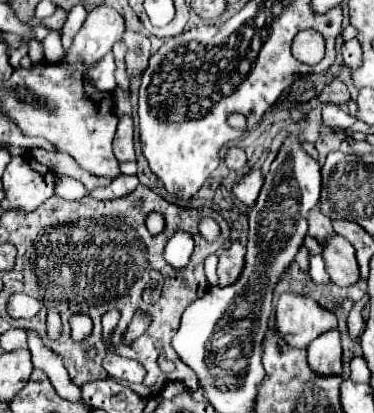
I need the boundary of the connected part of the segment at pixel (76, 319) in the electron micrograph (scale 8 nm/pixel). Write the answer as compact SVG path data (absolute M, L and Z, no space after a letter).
M73 314L70 317L71 334L75 341L81 342L85 339L92 331L93 322L87 314Z

